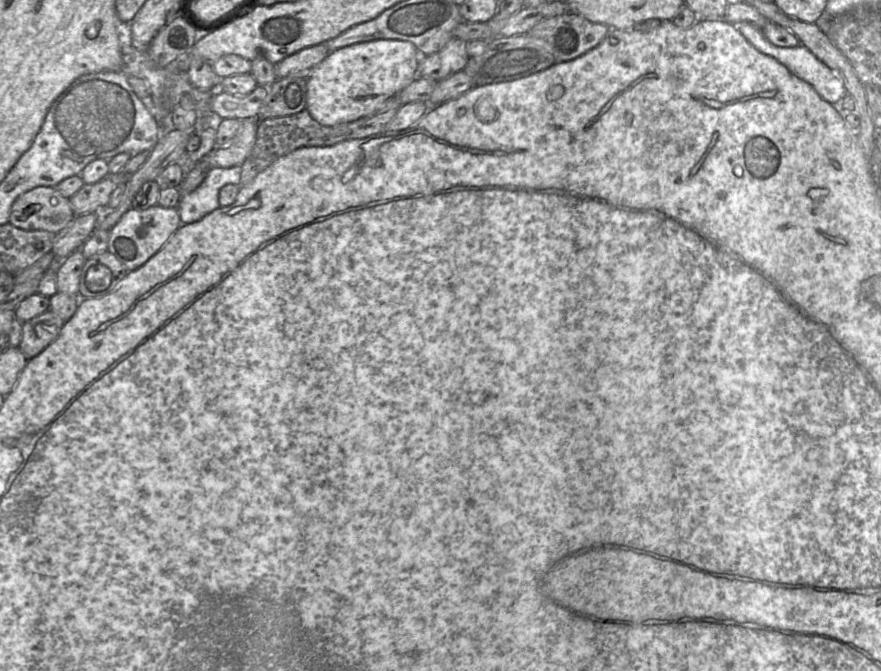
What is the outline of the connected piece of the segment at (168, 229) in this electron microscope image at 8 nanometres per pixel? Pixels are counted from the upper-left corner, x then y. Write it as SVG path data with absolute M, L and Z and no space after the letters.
M155 205L145 210L128 210L110 230L108 249L128 271L145 264L182 225L177 208Z

